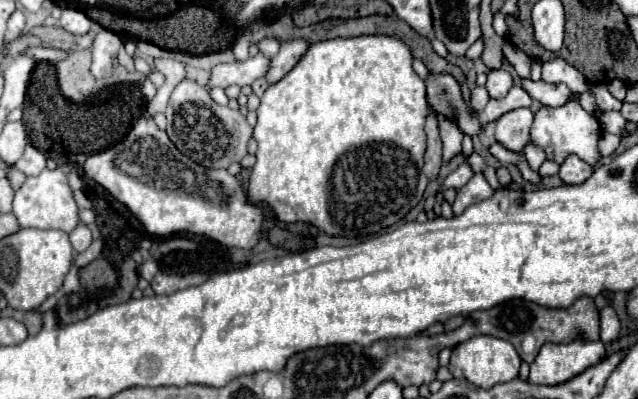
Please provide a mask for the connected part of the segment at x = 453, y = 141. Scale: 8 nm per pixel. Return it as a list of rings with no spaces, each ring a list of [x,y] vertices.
[[[438,117],[440,123],[440,137],[444,145],[444,163],[448,163],[452,157],[456,157],[462,151],[462,133],[452,125],[452,121],[444,121],[444,117]]]

